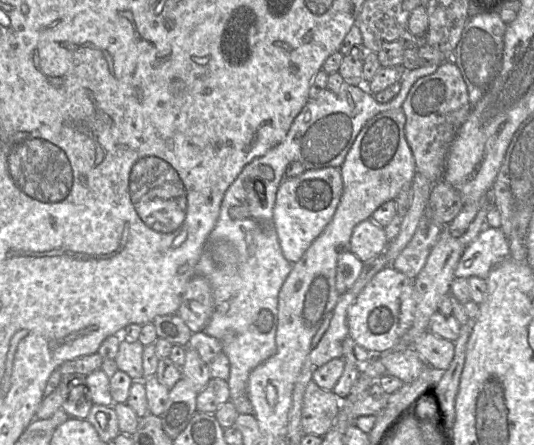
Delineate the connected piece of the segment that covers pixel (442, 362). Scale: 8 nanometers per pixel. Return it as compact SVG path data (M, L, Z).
M427 331L414 344L413 348L430 367L448 369L455 352L454 342Z

